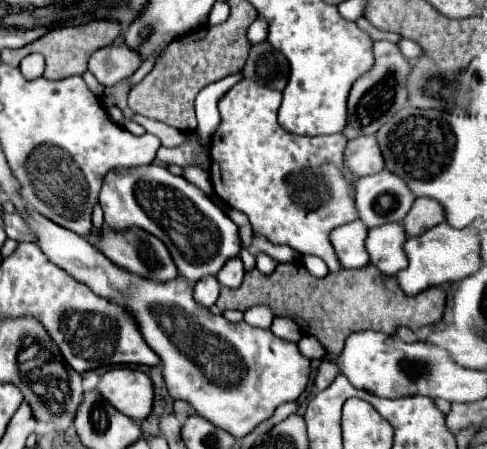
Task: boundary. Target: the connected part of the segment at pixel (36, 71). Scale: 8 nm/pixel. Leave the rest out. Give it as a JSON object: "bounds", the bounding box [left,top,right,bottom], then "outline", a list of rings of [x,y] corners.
{"bounds":[20,54,44,80],"outline":[[[30,54],[20,62],[20,72],[28,80],[36,80],[44,74],[44,56],[42,54]]]}

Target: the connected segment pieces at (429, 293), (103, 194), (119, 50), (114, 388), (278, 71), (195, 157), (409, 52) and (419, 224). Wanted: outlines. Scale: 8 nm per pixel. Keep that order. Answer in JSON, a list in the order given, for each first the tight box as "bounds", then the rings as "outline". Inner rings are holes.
[{"bounds":[216,262,446,356],"outline":[[[286,262],[286,264],[278,264],[276,270],[270,276],[260,274],[256,268],[252,272],[248,272],[244,276],[244,282],[240,284],[240,288],[236,290],[228,290],[222,288],[216,306],[224,312],[224,310],[240,310],[246,312],[252,306],[268,306],[274,316],[288,316],[292,318],[304,334],[310,334],[314,338],[318,338],[318,342],[324,346],[324,350],[332,356],[340,354],[342,346],[344,346],[344,338],[350,332],[358,332],[358,330],[376,330],[376,332],[384,332],[384,334],[394,334],[400,326],[406,326],[410,330],[418,330],[422,326],[430,326],[440,322],[442,314],[444,314],[444,300],[446,294],[440,288],[432,288],[432,290],[424,290],[420,294],[416,294],[416,298],[404,298],[404,294],[400,294],[400,288],[396,286],[396,280],[384,274],[378,274],[378,270],[368,264],[360,270],[340,270],[340,272],[328,272],[324,278],[314,278],[308,274],[308,270],[300,264],[300,262]]]},{"bounds":[100,164,242,284],"outline":[[[148,164],[148,166],[136,166],[136,168],[126,168],[126,170],[122,168],[122,170],[108,172],[100,190],[100,206],[104,212],[104,224],[108,228],[116,232],[140,228],[140,230],[148,230],[152,236],[162,240],[172,254],[178,274],[186,278],[190,284],[196,284],[198,280],[206,276],[216,276],[228,260],[240,256],[242,242],[240,242],[238,226],[200,188],[192,186],[182,176],[170,174],[166,166]]]},{"bounds":[88,44,140,86],"outline":[[[124,44],[96,50],[88,58],[88,70],[102,86],[114,86],[116,82],[132,76],[138,64],[140,56],[134,50],[128,50]]]},{"bounds":[96,368,152,420],"outline":[[[130,368],[108,370],[96,390],[106,398],[118,412],[132,420],[142,420],[152,408],[152,382],[148,374]]]},{"bounds":[242,42,288,90],"outline":[[[268,42],[250,48],[250,56],[242,68],[242,76],[272,90],[284,90],[288,82],[288,60],[270,48]]]},{"bounds":[156,134,210,170],"outline":[[[188,134],[186,142],[182,142],[176,148],[160,146],[156,158],[160,162],[164,162],[164,164],[172,162],[172,164],[178,164],[182,168],[186,168],[186,166],[200,166],[202,170],[208,170],[208,162],[210,162],[210,158],[206,154],[206,148],[200,146],[200,142],[196,140],[194,134]]]},{"bounds":[398,40,422,60],"outline":[[[400,40],[398,42],[398,48],[400,48],[400,52],[402,52],[402,56],[404,58],[408,58],[408,60],[414,60],[414,58],[418,58],[420,54],[422,54],[422,50],[418,48],[418,44],[414,44],[412,40]]]},{"bounds":[402,198,444,238],"outline":[[[416,198],[408,216],[404,216],[402,226],[406,236],[412,238],[424,234],[442,220],[444,220],[444,210],[440,204],[436,204],[432,198]]]}]

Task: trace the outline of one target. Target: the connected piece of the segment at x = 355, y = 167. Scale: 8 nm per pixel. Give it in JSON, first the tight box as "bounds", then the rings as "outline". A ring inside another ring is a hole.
{"bounds":[344,136,384,176],"outline":[[[360,136],[346,144],[344,164],[356,176],[370,176],[384,168],[380,162],[380,150],[372,136]]]}

